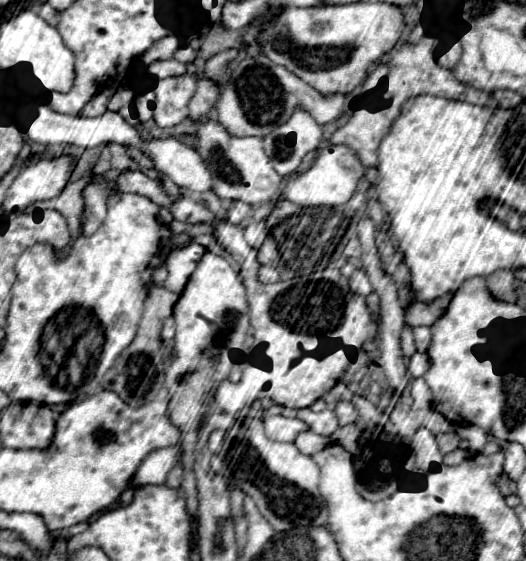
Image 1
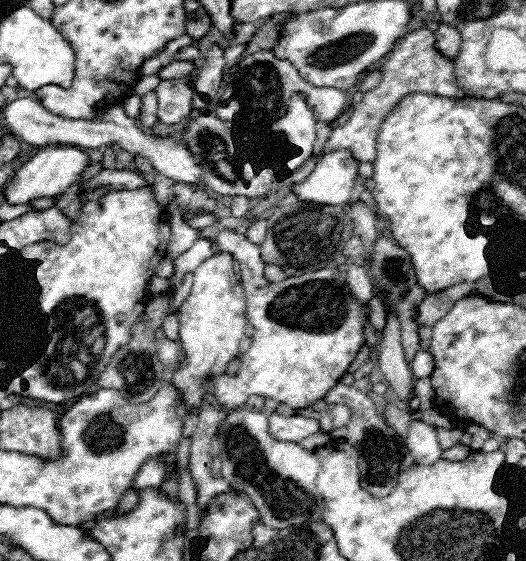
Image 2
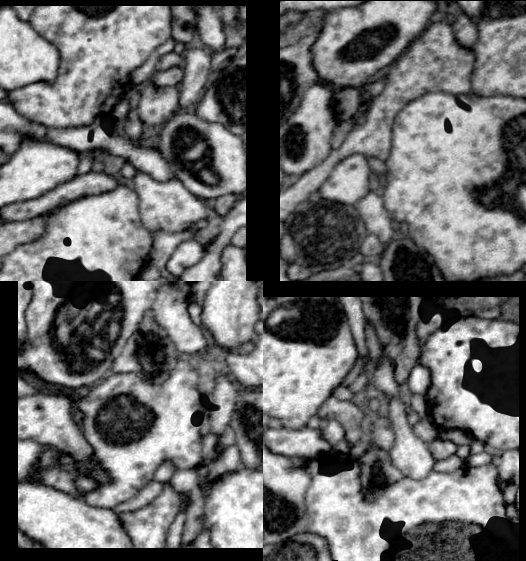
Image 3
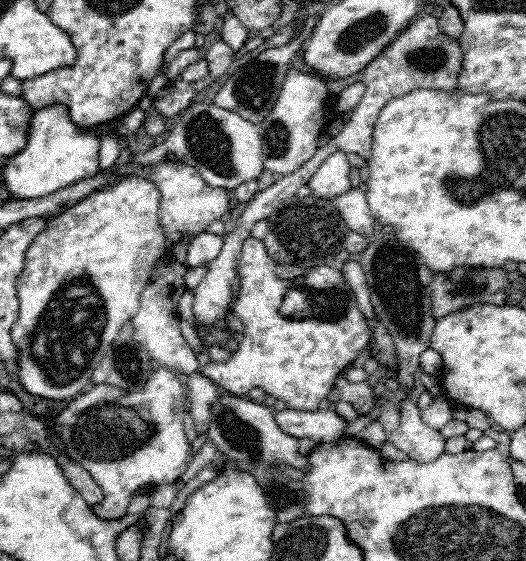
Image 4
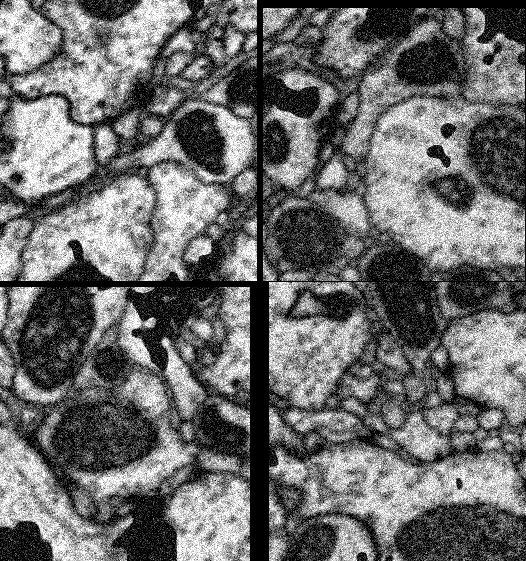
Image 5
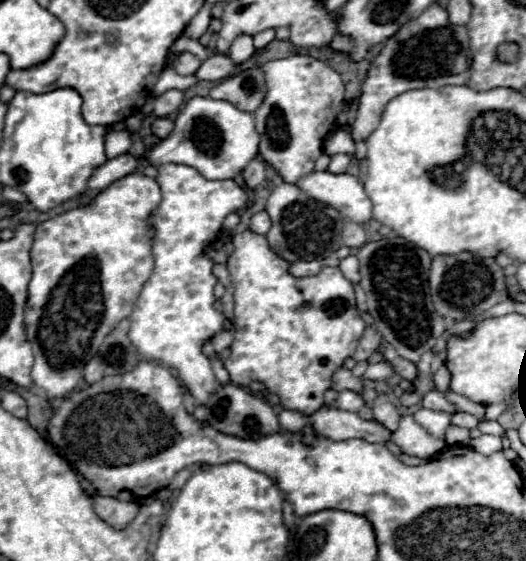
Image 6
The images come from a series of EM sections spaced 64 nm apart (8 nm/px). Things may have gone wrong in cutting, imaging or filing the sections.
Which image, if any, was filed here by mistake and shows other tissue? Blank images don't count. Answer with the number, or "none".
none

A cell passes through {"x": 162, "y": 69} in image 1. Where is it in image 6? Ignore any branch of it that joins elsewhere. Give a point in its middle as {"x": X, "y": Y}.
{"x": 217, "y": 68}

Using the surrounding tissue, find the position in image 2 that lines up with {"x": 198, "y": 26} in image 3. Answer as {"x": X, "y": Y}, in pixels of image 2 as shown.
{"x": 216, "y": 20}

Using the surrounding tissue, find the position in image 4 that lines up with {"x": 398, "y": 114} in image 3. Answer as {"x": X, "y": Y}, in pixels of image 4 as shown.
{"x": 381, "y": 113}

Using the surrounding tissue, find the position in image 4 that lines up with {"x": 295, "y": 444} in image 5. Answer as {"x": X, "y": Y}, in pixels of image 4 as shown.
{"x": 290, "y": 443}

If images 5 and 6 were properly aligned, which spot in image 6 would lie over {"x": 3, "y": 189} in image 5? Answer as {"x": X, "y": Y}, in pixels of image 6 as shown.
{"x": 10, "y": 189}

